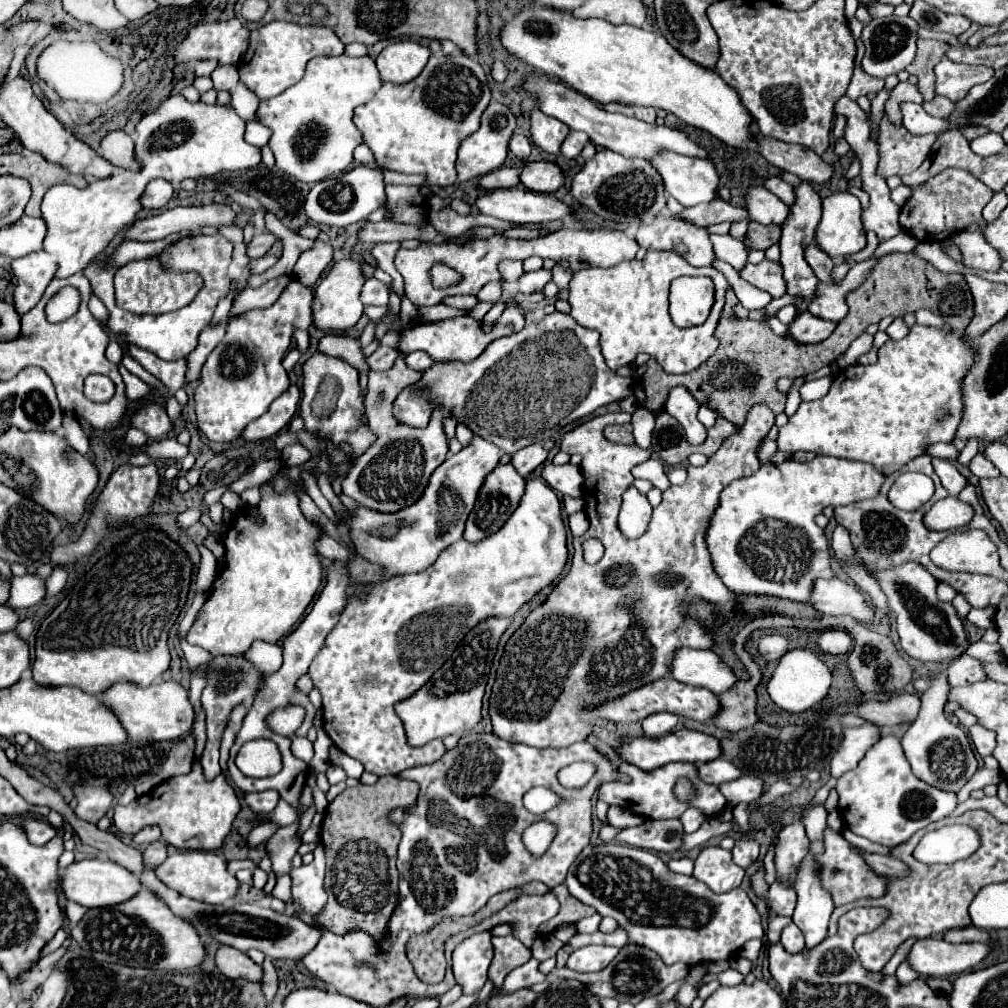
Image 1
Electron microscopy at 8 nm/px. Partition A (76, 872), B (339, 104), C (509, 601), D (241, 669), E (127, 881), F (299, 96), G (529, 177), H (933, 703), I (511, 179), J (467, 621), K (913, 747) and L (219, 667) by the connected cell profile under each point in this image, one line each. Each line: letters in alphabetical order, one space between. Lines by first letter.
A E
B F
C J
D L
G
H K
I

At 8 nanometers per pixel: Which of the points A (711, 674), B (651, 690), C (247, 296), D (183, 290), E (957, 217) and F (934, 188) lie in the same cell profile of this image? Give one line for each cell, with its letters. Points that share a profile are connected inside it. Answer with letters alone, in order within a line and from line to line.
A
B
C
D
E F

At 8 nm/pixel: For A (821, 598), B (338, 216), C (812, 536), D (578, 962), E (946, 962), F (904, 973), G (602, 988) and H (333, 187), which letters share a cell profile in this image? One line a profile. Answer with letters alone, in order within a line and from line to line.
A
B H
C
D
E
F
G

